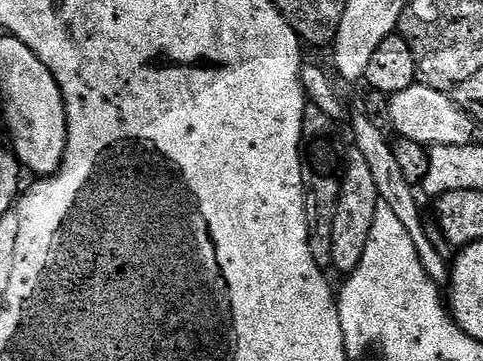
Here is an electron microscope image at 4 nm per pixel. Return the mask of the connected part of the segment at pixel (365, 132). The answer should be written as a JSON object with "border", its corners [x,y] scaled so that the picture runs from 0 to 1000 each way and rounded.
{"border":[[[752,310],[737,316],[729,332],[729,371],[725,368],[725,382],[731,407],[745,416],[745,427],[754,429],[762,460],[768,463],[768,485],[776,496],[785,557],[810,573],[820,590],[820,604],[826,604],[828,615],[843,629],[845,648],[851,651],[853,670],[861,679],[861,698],[870,706],[870,726],[878,737],[880,756],[905,787],[925,784],[930,778],[930,729],[919,709],[907,704],[907,693],[899,687],[884,654],[884,623],[880,609],[874,609],[870,571],[861,548],[863,529],[845,504],[836,482],[830,479],[830,463],[822,452],[810,391],[768,346]]]}

